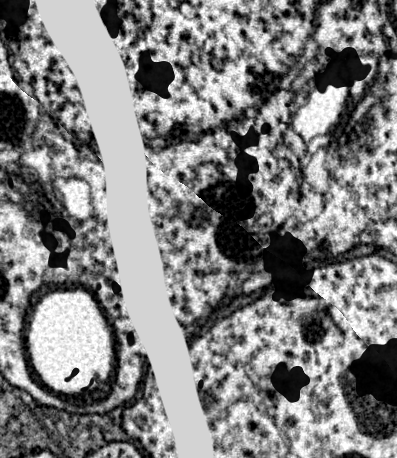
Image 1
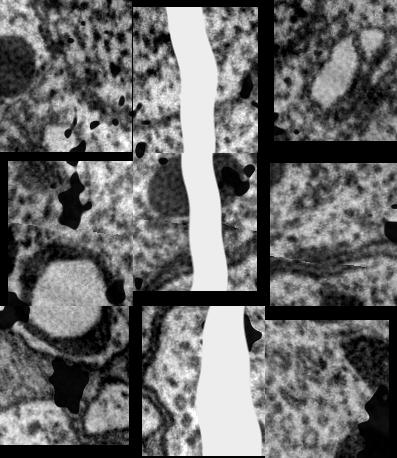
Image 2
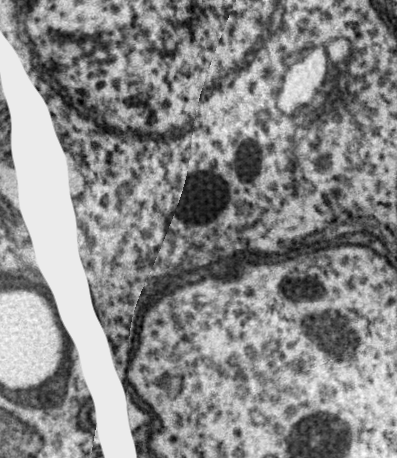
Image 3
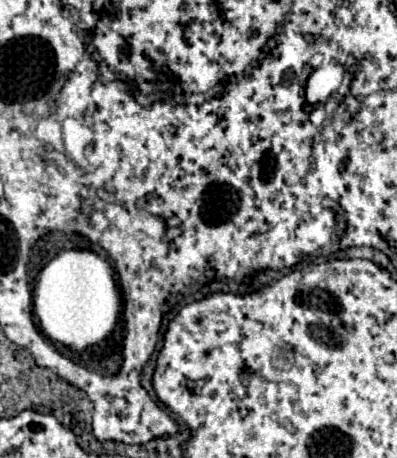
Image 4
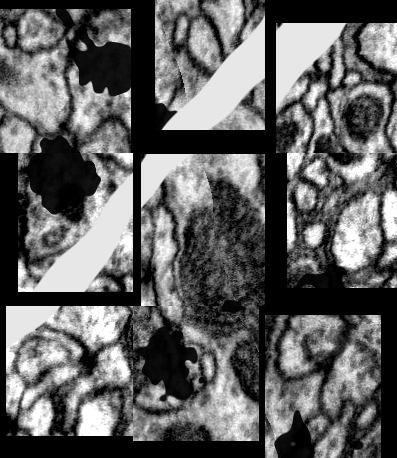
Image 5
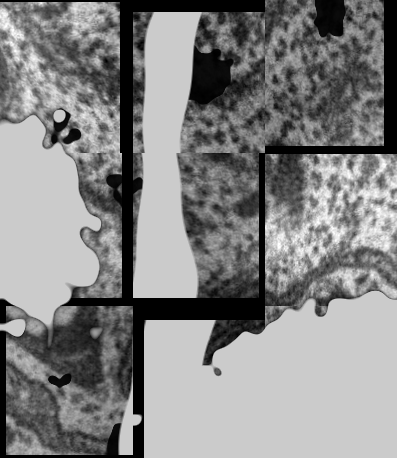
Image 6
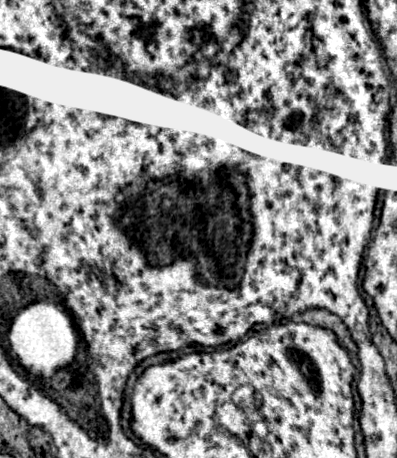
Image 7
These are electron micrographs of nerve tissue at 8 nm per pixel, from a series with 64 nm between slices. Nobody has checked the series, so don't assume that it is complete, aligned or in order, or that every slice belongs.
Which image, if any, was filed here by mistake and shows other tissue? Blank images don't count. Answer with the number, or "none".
5

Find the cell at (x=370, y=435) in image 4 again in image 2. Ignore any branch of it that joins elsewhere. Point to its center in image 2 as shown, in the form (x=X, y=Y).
(x=365, y=351)

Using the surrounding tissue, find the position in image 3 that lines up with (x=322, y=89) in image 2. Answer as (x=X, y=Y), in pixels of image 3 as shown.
(x=289, y=99)

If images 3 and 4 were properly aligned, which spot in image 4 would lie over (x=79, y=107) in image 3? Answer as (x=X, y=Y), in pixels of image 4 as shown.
(x=104, y=80)

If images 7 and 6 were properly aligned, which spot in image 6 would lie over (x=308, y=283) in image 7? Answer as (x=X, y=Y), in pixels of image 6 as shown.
(x=358, y=230)

